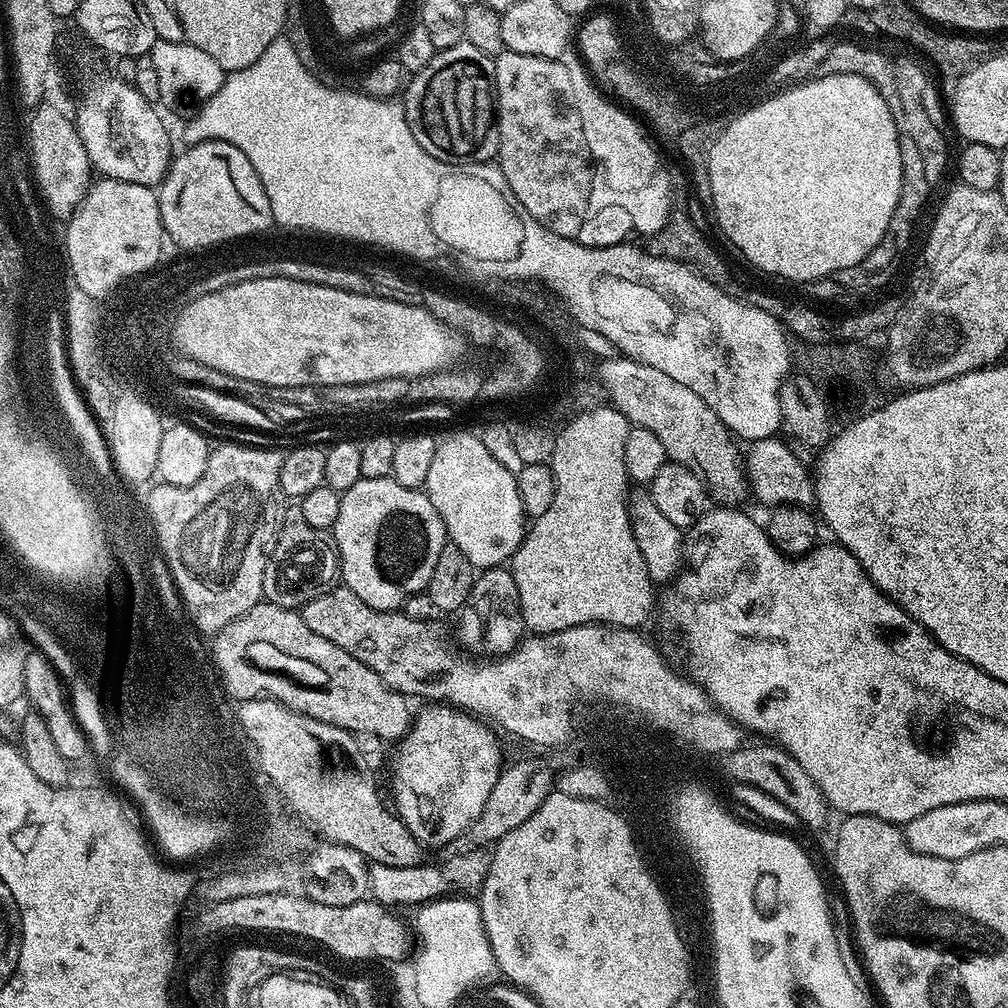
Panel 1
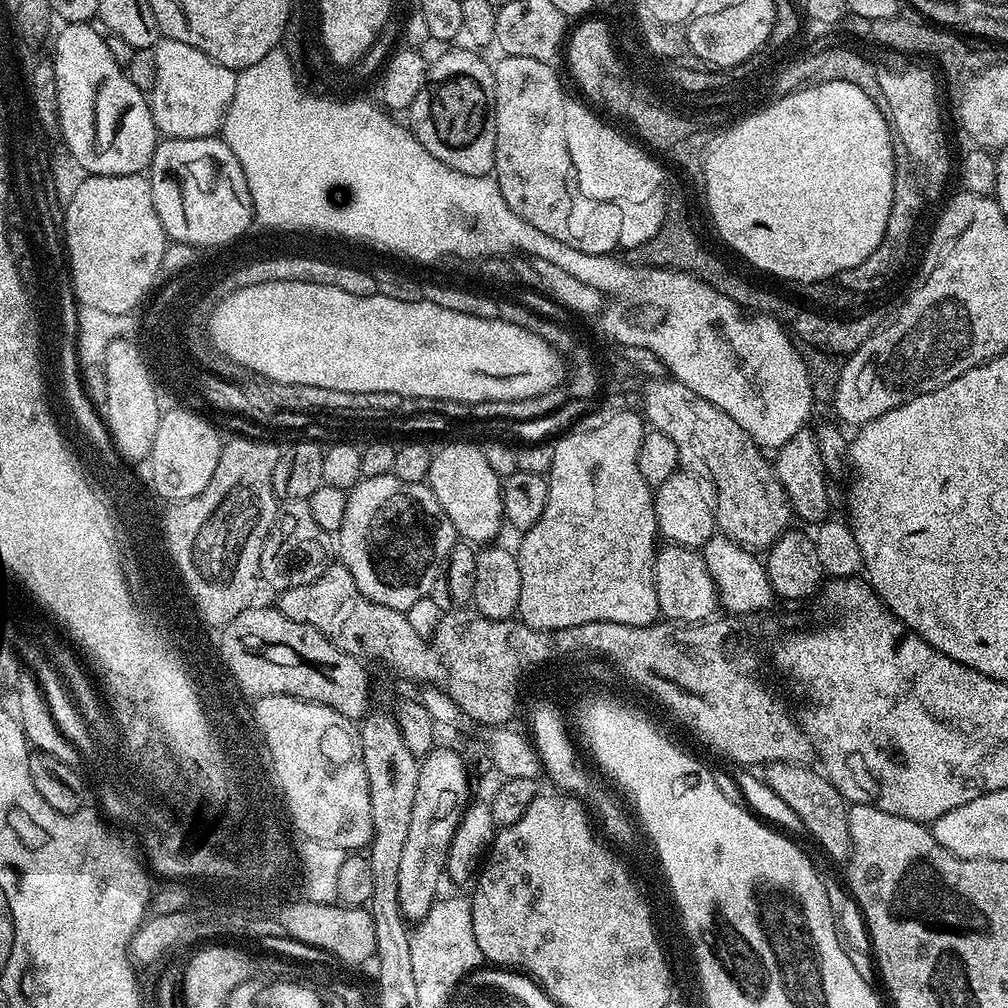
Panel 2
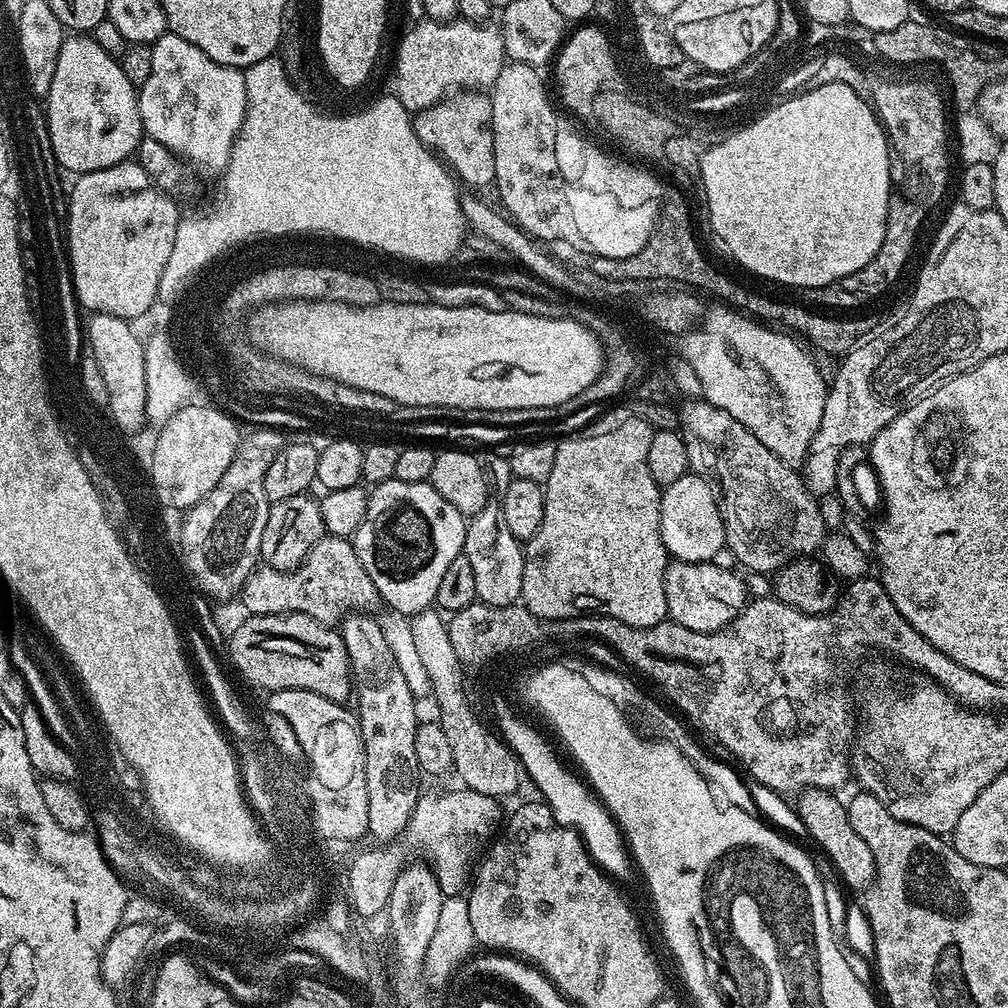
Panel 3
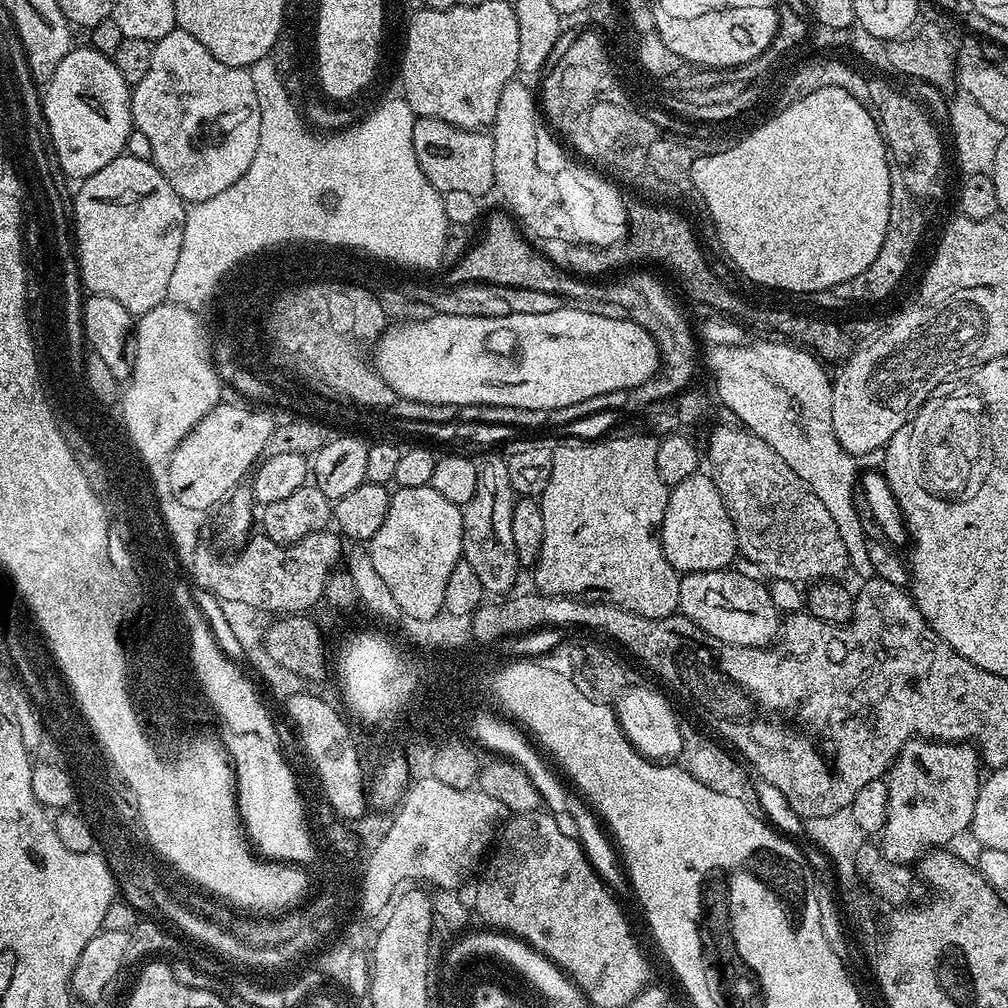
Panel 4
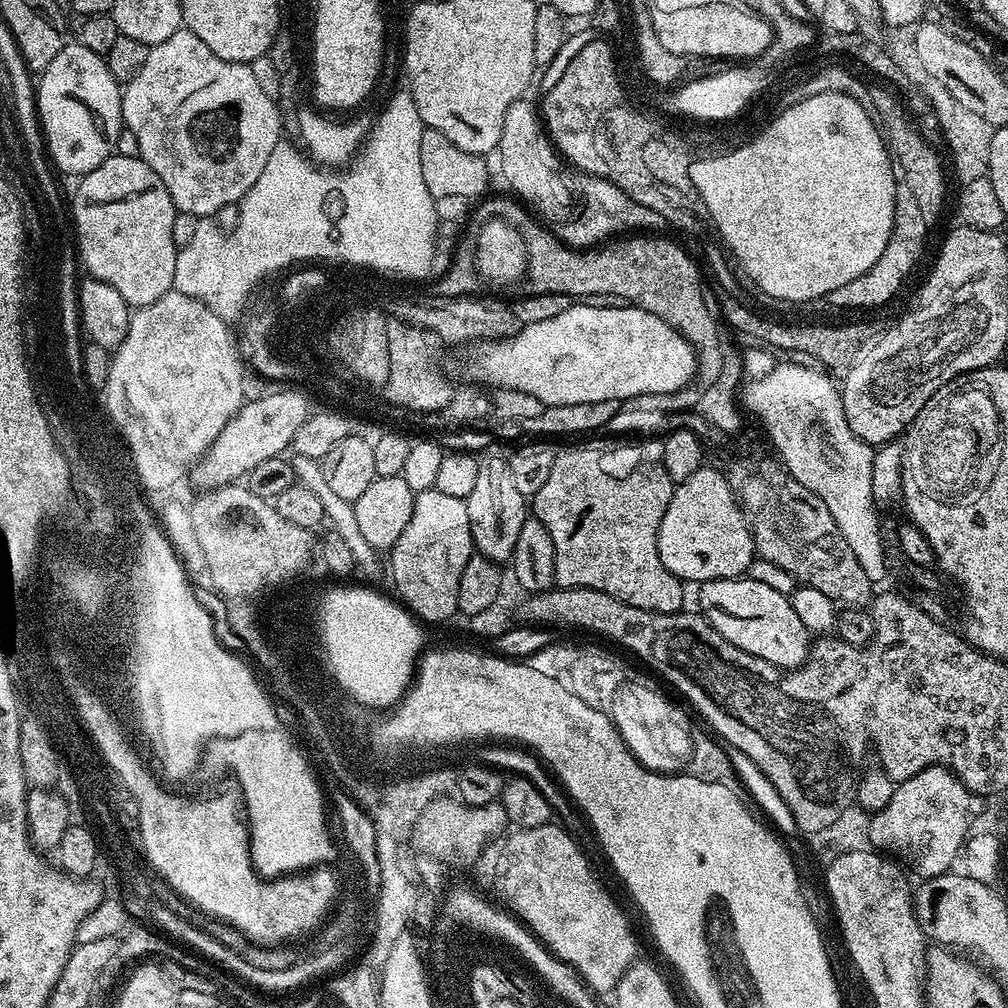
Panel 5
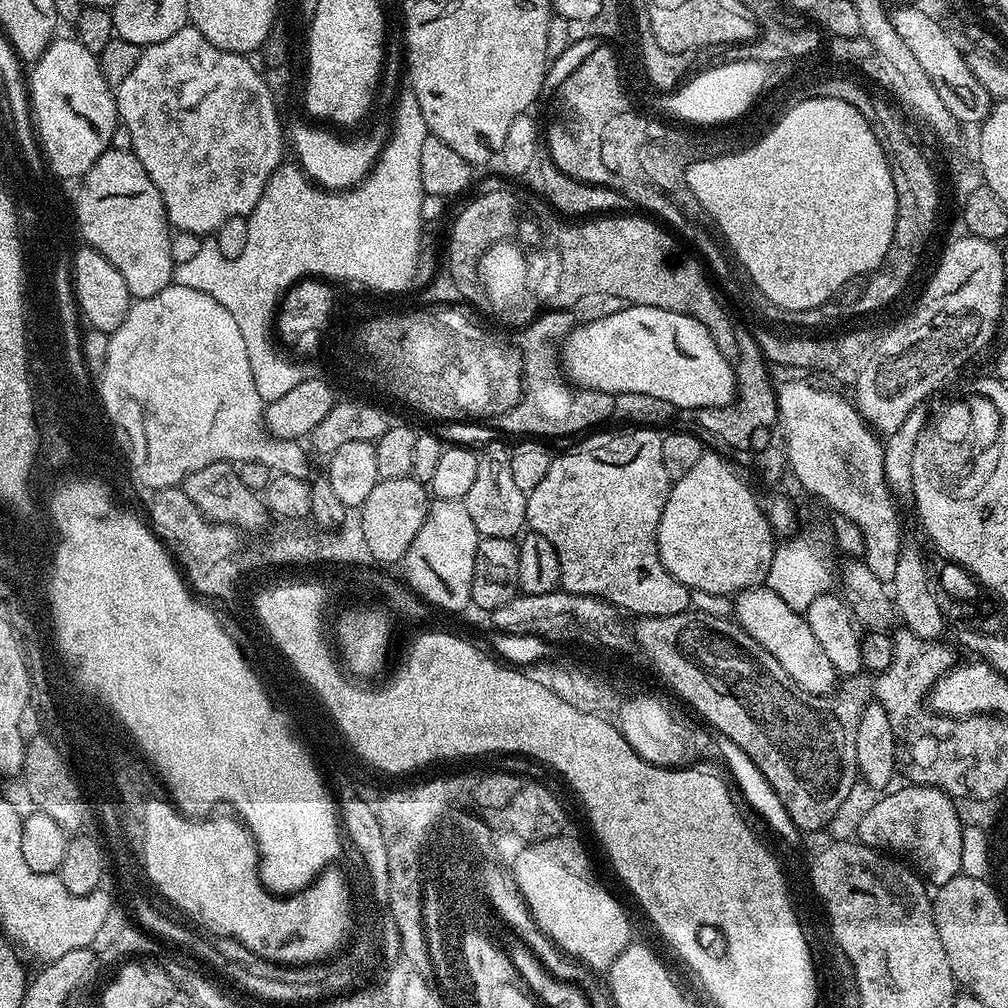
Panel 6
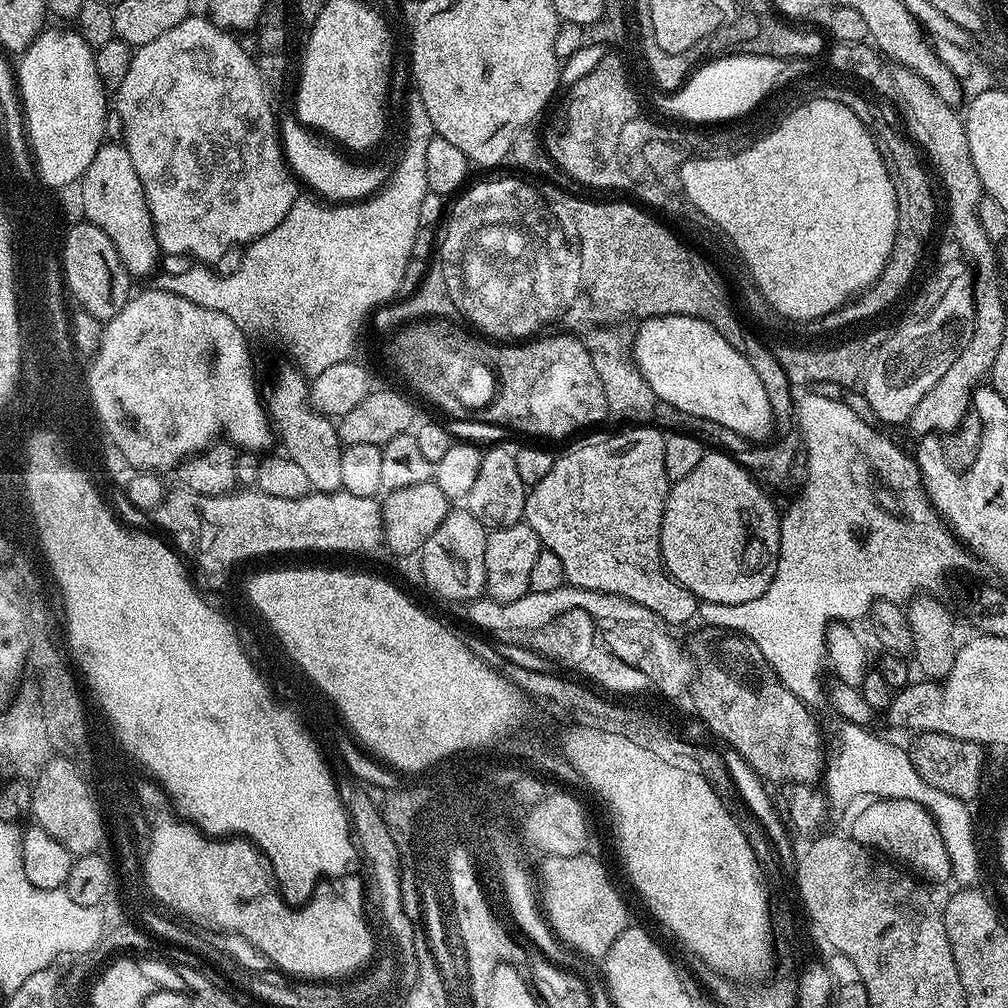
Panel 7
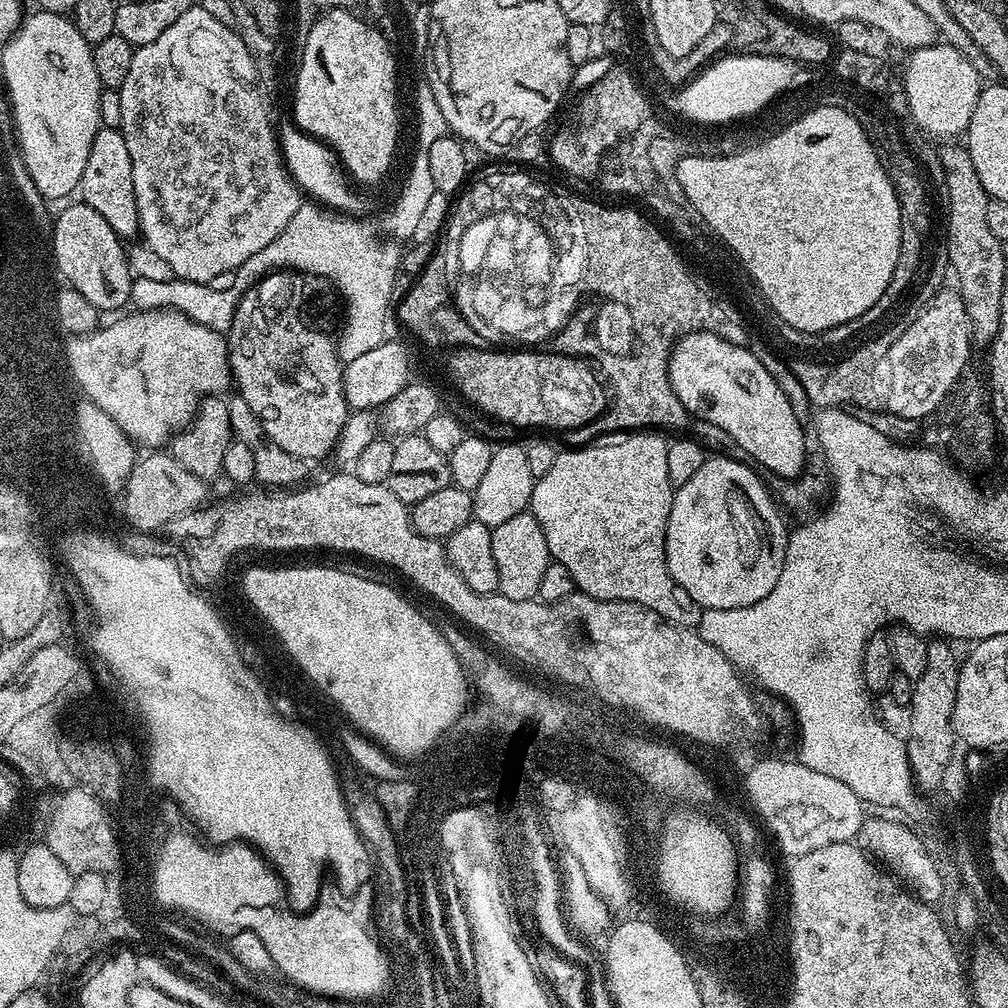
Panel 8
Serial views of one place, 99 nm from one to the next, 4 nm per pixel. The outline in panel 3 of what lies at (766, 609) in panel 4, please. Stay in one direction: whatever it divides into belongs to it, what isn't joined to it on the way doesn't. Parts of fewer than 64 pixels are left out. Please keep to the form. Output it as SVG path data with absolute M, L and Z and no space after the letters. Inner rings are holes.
M672 560L664 575L664 585L668 620L673 624L686 626L686 630L717 632L735 625L740 612L750 599L745 581L739 580L730 569L723 568L720 562L699 564Z

